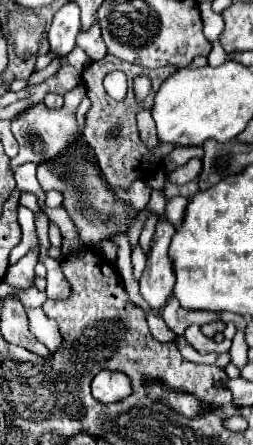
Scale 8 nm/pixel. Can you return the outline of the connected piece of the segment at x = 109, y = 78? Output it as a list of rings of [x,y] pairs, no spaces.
[[[120,71],[119,73],[112,73],[106,76],[103,86],[111,98],[117,101],[123,101],[128,90],[127,77]]]

